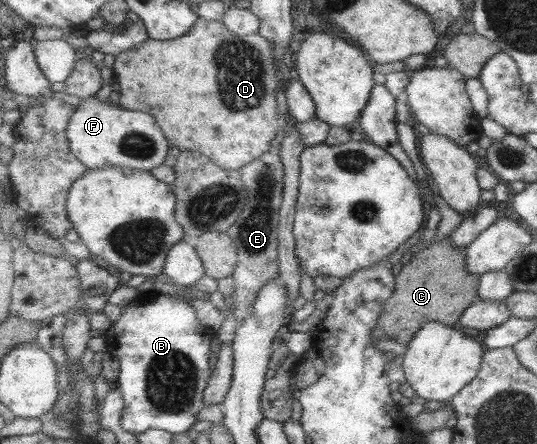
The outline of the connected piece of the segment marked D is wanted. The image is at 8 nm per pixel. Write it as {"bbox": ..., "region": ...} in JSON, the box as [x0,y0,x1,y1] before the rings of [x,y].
{"bbox":[113,17,282,170],"region":[[[198,17],[196,24],[183,37],[172,40],[156,40],[148,38],[140,48],[133,47],[130,50],[122,51],[115,57],[113,64],[115,82],[119,83],[120,88],[120,107],[133,111],[144,111],[154,114],[164,126],[162,130],[166,135],[170,146],[176,146],[180,151],[198,150],[198,152],[208,155],[212,161],[218,163],[226,170],[240,170],[266,153],[272,152],[272,142],[278,136],[278,128],[281,127],[280,109],[278,109],[278,97],[276,92],[282,86],[282,79],[278,77],[278,67],[276,67],[276,55],[274,55],[274,43],[260,33],[248,35],[235,35],[223,21],[215,21],[204,17]]]}

